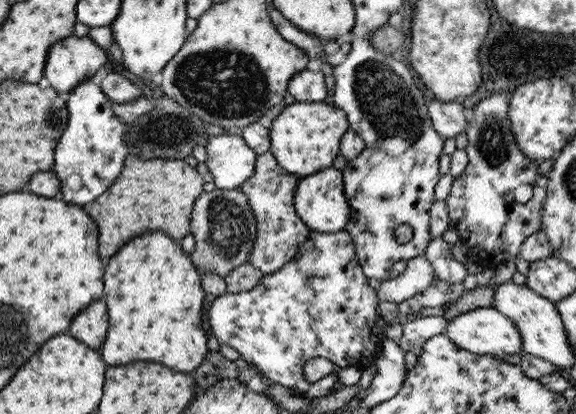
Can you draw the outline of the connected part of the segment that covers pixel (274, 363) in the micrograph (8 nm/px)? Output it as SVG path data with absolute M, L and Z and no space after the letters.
M345 229L329 234L311 231L298 247L297 254L277 271L263 274L255 287L235 294L226 291L215 297L207 311L207 323L215 335L214 343L235 349L239 358L248 366L255 367L256 372L271 383L278 383L309 398L327 396L333 392L331 387L338 380L337 371L315 382L307 382L303 378L303 364L308 359L323 357L339 370L355 367L362 371L375 362L381 349L385 324L375 312L380 301L367 280L357 260L352 239Z

